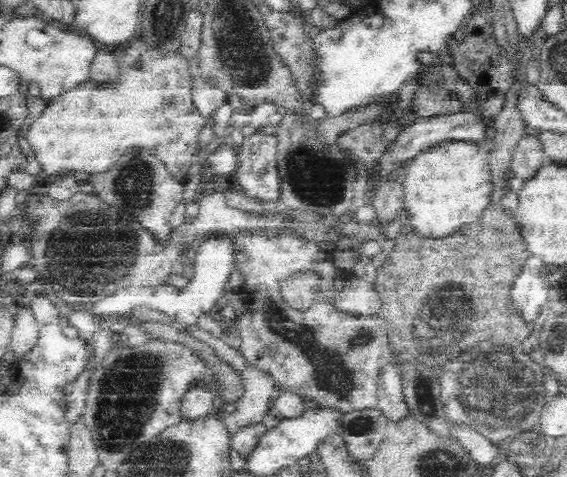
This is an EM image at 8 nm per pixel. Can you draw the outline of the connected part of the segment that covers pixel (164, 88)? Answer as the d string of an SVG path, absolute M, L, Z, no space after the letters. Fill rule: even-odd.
M136 39L126 43L123 51L115 51L121 79L115 87L96 85L90 79L76 89L53 97L41 115L29 123L29 129L22 141L26 141L35 153L41 173L47 175L69 176L77 173L95 175L108 170L119 155L131 146L147 146L155 156L163 159L169 172L183 186L193 155L199 149L199 133L207 127L207 119L193 106L191 100L190 63L179 53L170 57L160 57L148 51Z

